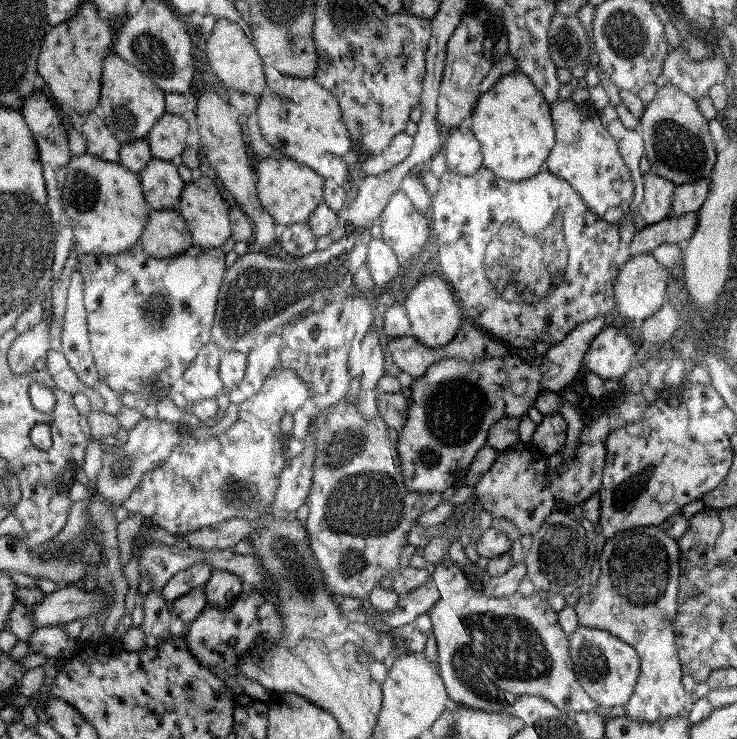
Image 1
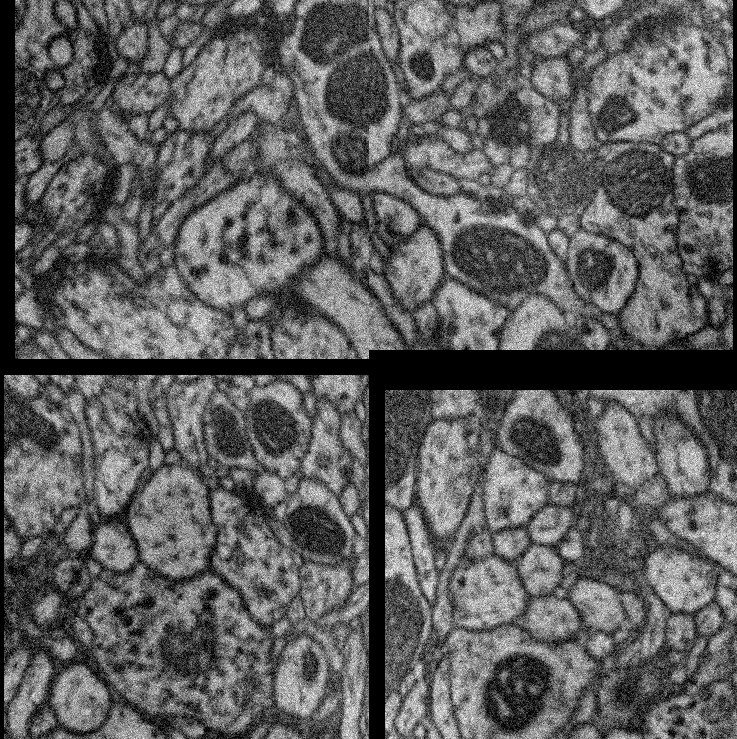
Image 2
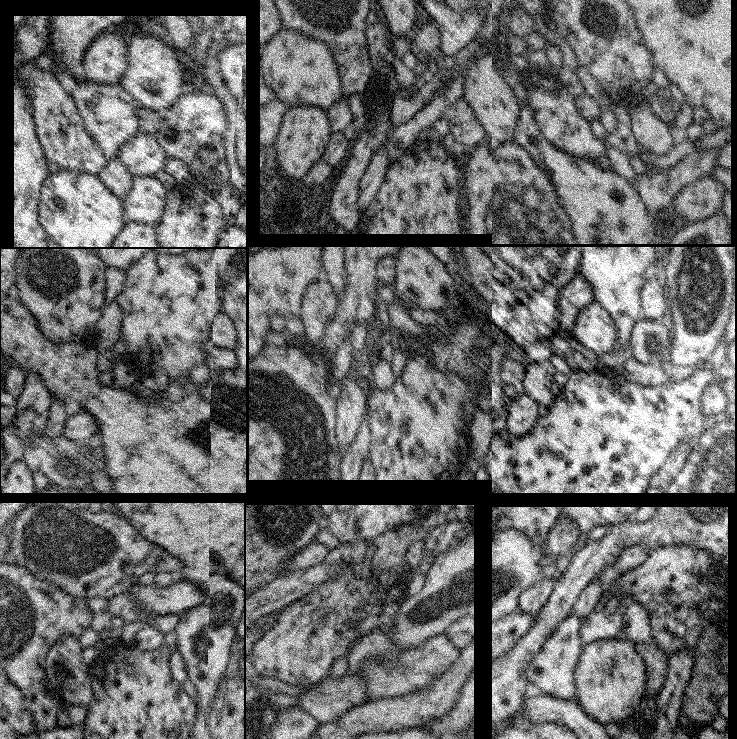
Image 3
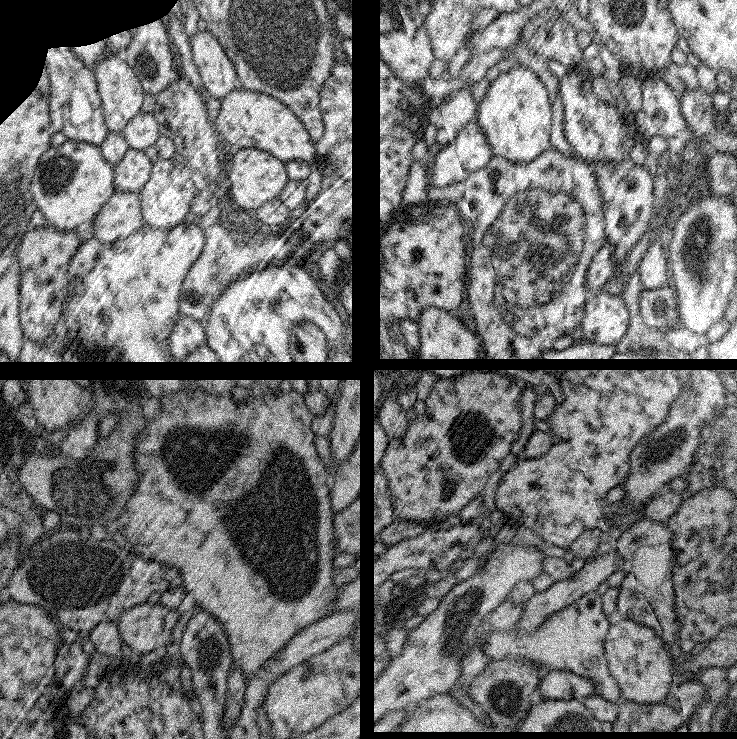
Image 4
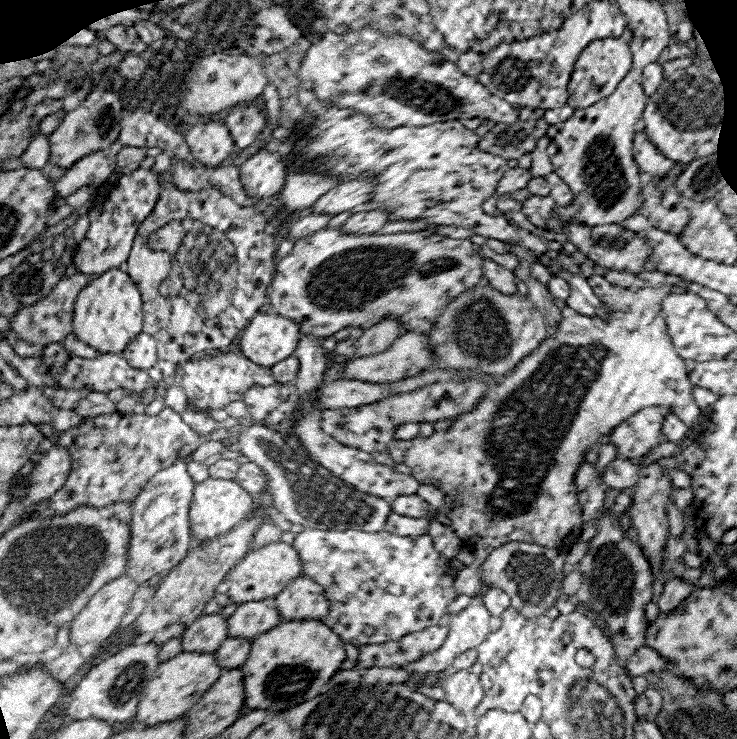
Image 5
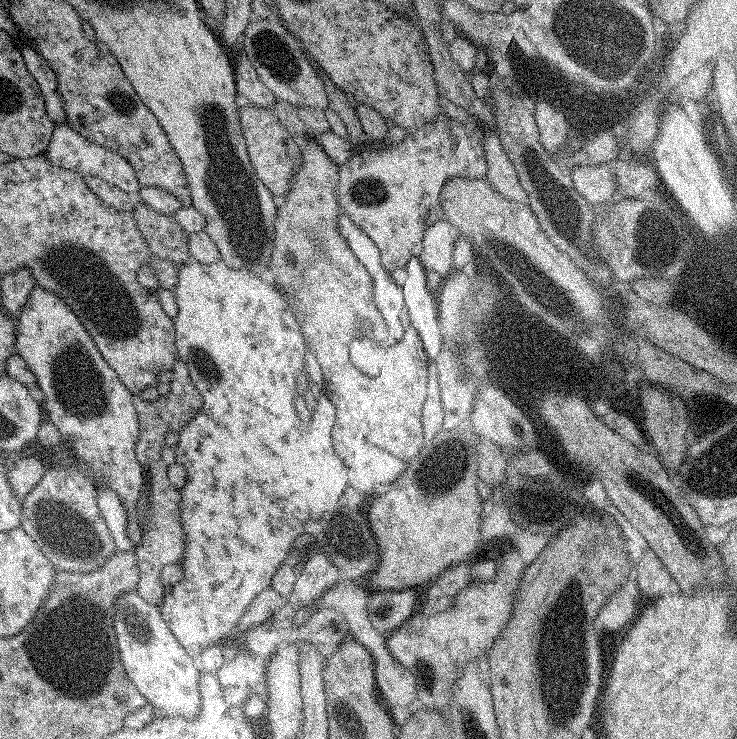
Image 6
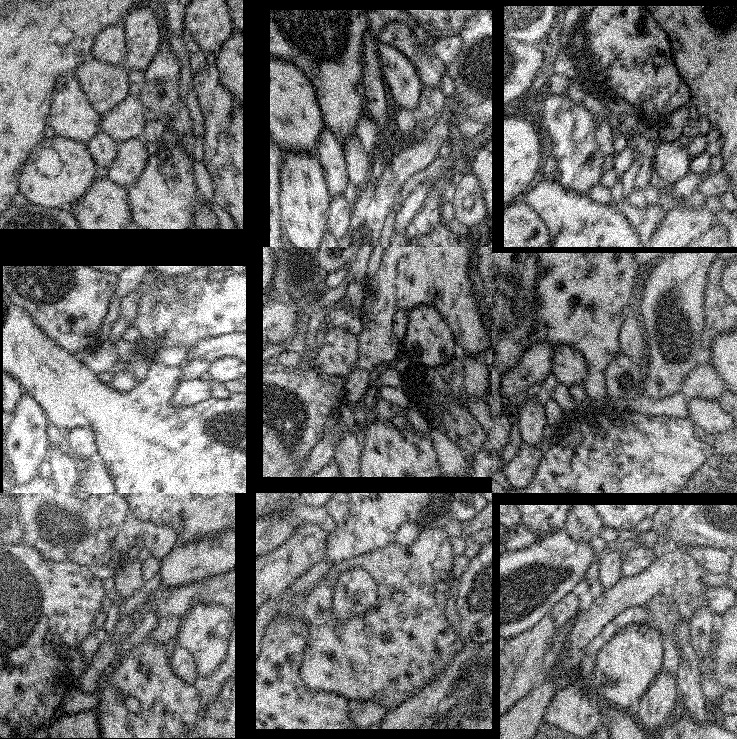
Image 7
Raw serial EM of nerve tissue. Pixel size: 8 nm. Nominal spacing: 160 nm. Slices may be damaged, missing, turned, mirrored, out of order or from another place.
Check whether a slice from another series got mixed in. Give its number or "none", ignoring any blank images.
6

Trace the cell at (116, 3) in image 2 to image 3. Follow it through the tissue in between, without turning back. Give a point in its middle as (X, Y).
(63, 285)

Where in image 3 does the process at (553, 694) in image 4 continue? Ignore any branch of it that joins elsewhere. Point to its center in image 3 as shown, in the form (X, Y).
(594, 737)

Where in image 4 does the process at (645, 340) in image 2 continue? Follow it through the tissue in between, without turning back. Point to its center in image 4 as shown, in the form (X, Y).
(640, 561)

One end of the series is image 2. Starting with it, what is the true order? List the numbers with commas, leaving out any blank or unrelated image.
2, 1, 5, 4, 3, 7

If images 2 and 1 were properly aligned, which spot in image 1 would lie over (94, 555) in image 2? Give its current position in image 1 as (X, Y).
(443, 161)

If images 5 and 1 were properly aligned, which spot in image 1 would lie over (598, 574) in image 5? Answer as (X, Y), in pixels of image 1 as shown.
(97, 537)

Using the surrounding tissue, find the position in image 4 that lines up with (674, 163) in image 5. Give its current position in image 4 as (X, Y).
(525, 717)

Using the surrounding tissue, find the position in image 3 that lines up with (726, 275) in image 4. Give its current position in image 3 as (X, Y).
(728, 307)

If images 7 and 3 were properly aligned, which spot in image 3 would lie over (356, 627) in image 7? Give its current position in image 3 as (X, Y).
(324, 615)

